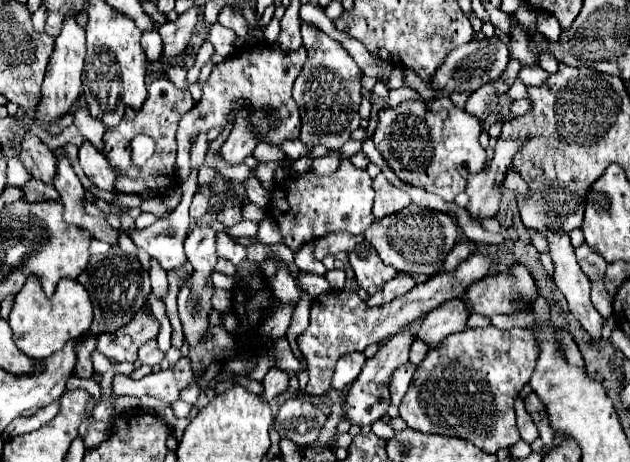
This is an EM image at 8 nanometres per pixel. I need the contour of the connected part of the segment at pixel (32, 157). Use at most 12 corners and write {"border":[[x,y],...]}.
{"border":[[30,130],[20,140],[20,160],[30,174],[52,182],[54,152]]}

